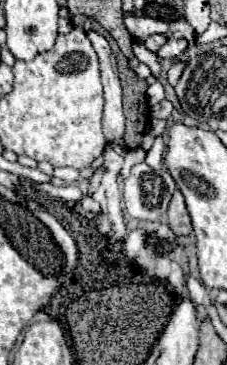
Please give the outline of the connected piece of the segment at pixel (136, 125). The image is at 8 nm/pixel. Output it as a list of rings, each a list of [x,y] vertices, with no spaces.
[[[85,18],[81,27],[86,31],[95,30],[104,36],[113,50],[113,54],[117,59],[119,78],[123,89],[123,110],[127,116],[127,128],[123,134],[125,146],[129,150],[139,148],[143,142],[143,134],[147,128],[147,100],[146,89],[147,82],[137,77],[136,73],[130,68],[127,58],[121,54],[121,50],[117,42],[111,35],[103,29],[98,22],[92,18]]]

